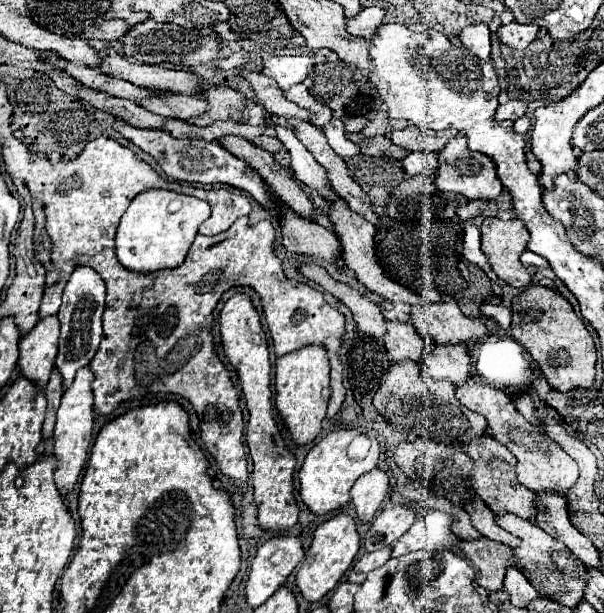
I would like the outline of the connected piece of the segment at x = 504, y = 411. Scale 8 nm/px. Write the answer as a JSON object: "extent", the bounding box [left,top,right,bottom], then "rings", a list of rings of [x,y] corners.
{"extent":[455,380,579,496],"rings":[[[469,380],[467,384],[457,386],[455,390],[457,390],[459,402],[463,402],[469,410],[483,414],[489,422],[489,430],[493,438],[501,442],[503,446],[507,446],[507,450],[511,450],[511,454],[517,458],[517,478],[527,490],[535,494],[557,492],[563,496],[567,496],[573,490],[579,478],[579,468],[575,466],[575,460],[563,448],[559,448],[557,442],[547,438],[547,434],[543,434],[539,426],[533,426],[531,422],[527,422],[515,408],[509,394],[481,380]]]}

